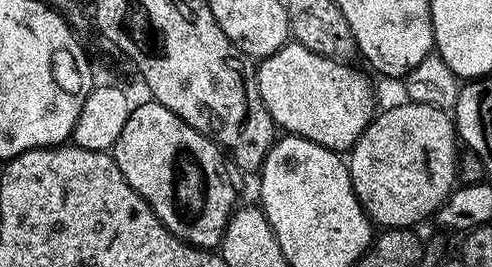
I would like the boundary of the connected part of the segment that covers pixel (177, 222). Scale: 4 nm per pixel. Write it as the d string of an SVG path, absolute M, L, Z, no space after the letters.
M156 102L148 103L141 104L138 108L136 105L130 111L127 126L123 126L123 134L119 134L112 146L113 161L119 166L126 182L149 203L151 210L161 219L168 232L175 234L184 244L192 244L195 248L216 249L228 229L235 211L233 203L237 200L233 180L229 177L230 165L227 163L226 153L216 140L187 126L187 122L180 120L167 106Z

